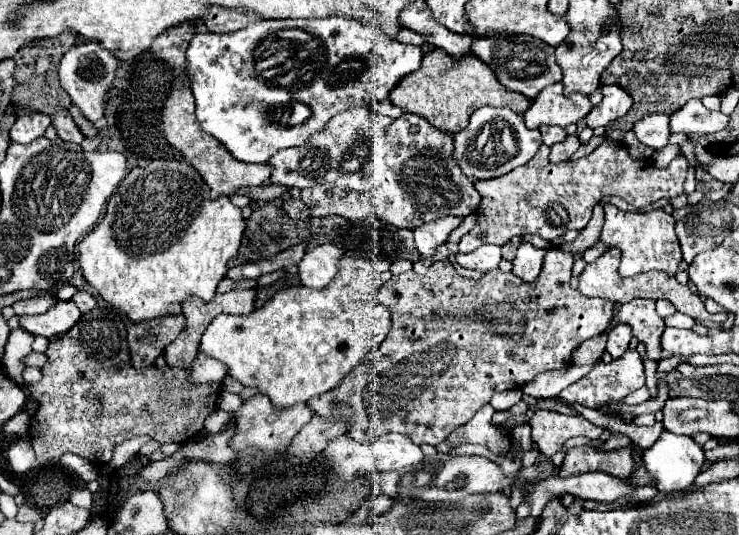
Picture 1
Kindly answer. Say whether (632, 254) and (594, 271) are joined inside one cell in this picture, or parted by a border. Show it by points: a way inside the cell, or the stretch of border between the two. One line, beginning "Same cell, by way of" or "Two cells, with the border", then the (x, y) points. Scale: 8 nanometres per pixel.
Two cells, with the border (608, 247), (619, 248), (621, 251), (622, 256), (618, 273), (623, 278), (641, 275), (643, 272), (651, 270), (663, 271), (667, 272), (667, 274)

